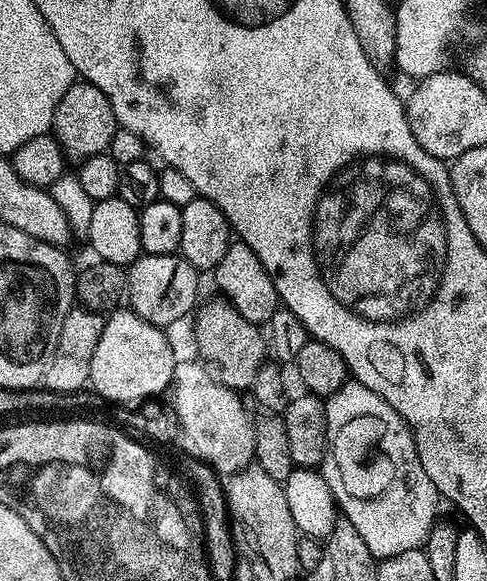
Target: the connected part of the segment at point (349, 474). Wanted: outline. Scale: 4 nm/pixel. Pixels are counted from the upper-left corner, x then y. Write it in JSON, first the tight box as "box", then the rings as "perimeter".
{"box":[319,380,439,560],"perimeter":[[[356,380],[345,382],[339,392],[328,395],[325,415],[329,450],[319,469],[331,488],[340,513],[363,536],[364,543],[377,560],[394,558],[399,556],[399,552],[422,549],[433,523],[439,518],[439,495],[427,472],[423,472],[423,464],[419,464],[419,452],[409,425],[395,412],[395,408],[391,408],[391,404]]]}

